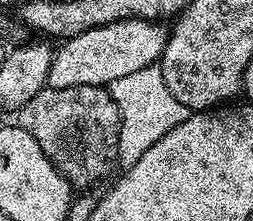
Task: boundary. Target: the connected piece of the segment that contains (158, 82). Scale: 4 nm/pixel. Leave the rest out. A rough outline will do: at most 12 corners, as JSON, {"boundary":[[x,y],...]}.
{"boundary":[[159,65],[110,84],[119,162],[131,165],[189,110]]}

